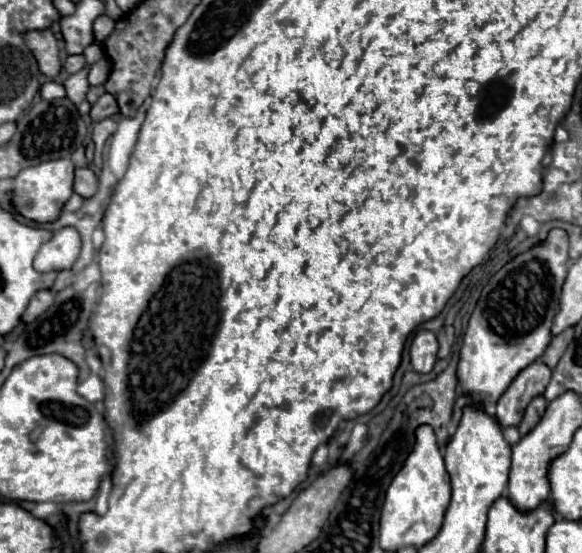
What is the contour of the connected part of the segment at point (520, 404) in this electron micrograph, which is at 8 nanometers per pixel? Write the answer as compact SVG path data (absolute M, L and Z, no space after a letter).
M536 360L514 378L514 382L496 402L494 416L500 428L510 428L520 424L528 402L544 392L546 384L550 382L550 376L552 370L546 364L540 364L540 360Z

